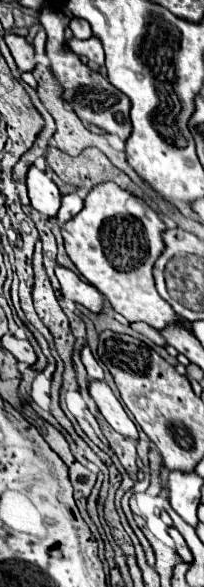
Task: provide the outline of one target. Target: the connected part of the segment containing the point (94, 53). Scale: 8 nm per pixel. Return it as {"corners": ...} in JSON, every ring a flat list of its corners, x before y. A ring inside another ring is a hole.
{"corners":[[93,36,89,40,73,40,73,42,67,42,67,46,75,52,75,54,83,54,87,56,91,62,103,66,105,64,105,54,103,54,103,46,101,42]]}

